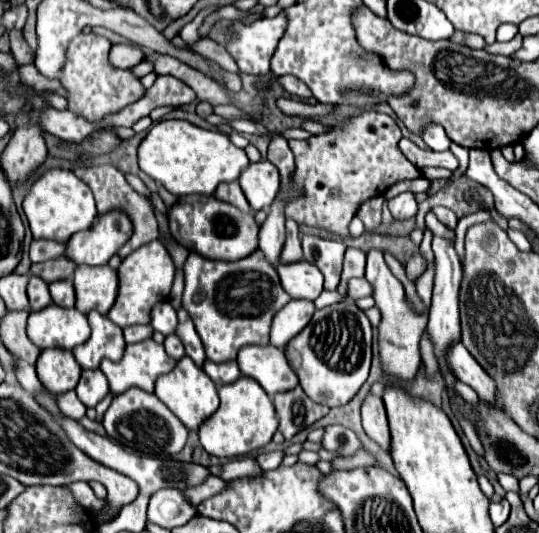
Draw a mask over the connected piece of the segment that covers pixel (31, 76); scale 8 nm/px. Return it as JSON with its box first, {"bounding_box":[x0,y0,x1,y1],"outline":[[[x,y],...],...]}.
{"bounding_box":[19,64,66,97],"outline":[[[34,64],[23,65],[19,67],[20,80],[33,88],[37,92],[54,92],[63,97],[66,97],[66,90],[61,87],[61,83],[58,80],[50,80],[45,78],[36,69]]]}

